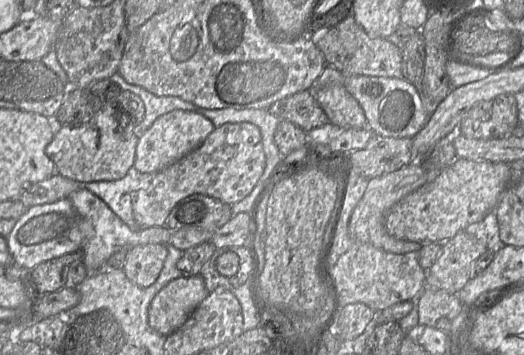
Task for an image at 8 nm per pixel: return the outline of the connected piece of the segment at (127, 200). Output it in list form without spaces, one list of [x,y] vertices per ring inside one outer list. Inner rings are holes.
[[[133,165],[122,179],[96,181],[84,187],[103,200],[110,209],[133,231],[142,230],[133,214],[133,193],[146,189],[155,173],[141,173]]]

